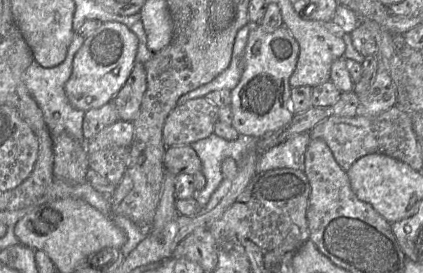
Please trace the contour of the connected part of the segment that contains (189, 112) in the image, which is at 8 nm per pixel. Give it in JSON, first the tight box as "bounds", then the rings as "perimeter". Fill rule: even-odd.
{"bounds":[162,97,219,146],"perimeter":[[[205,97],[177,105],[167,116],[162,137],[169,146],[190,145],[214,133],[219,107]]]}

